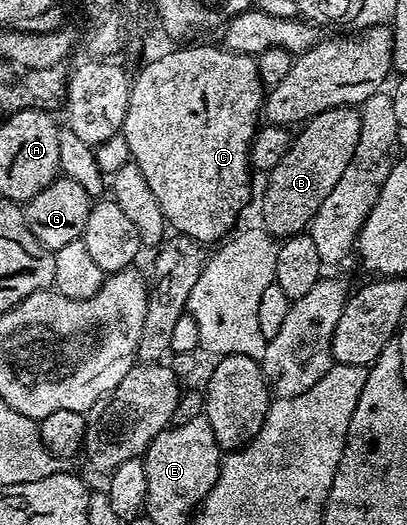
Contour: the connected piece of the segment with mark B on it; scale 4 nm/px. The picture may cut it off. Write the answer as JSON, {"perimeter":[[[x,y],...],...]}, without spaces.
{"perimeter":[[[356,106],[328,107],[323,113],[311,116],[305,120],[301,131],[292,136],[287,153],[268,172],[265,183],[265,192],[261,195],[261,219],[266,231],[278,240],[284,241],[290,235],[302,234],[312,224],[315,213],[319,213],[319,205],[327,201],[331,189],[339,185],[339,177],[343,177],[347,165],[355,161],[355,149],[359,145],[359,133],[361,132],[361,112]]]}

